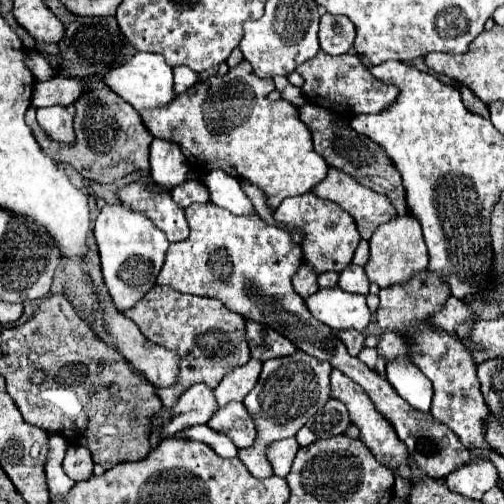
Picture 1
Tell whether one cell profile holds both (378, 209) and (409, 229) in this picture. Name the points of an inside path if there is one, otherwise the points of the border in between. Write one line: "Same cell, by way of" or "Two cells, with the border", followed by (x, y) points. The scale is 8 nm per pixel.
Two cells, with the border (369, 242), (377, 227), (380, 227), (383, 223), (388, 223), (391, 219), (398, 216)

